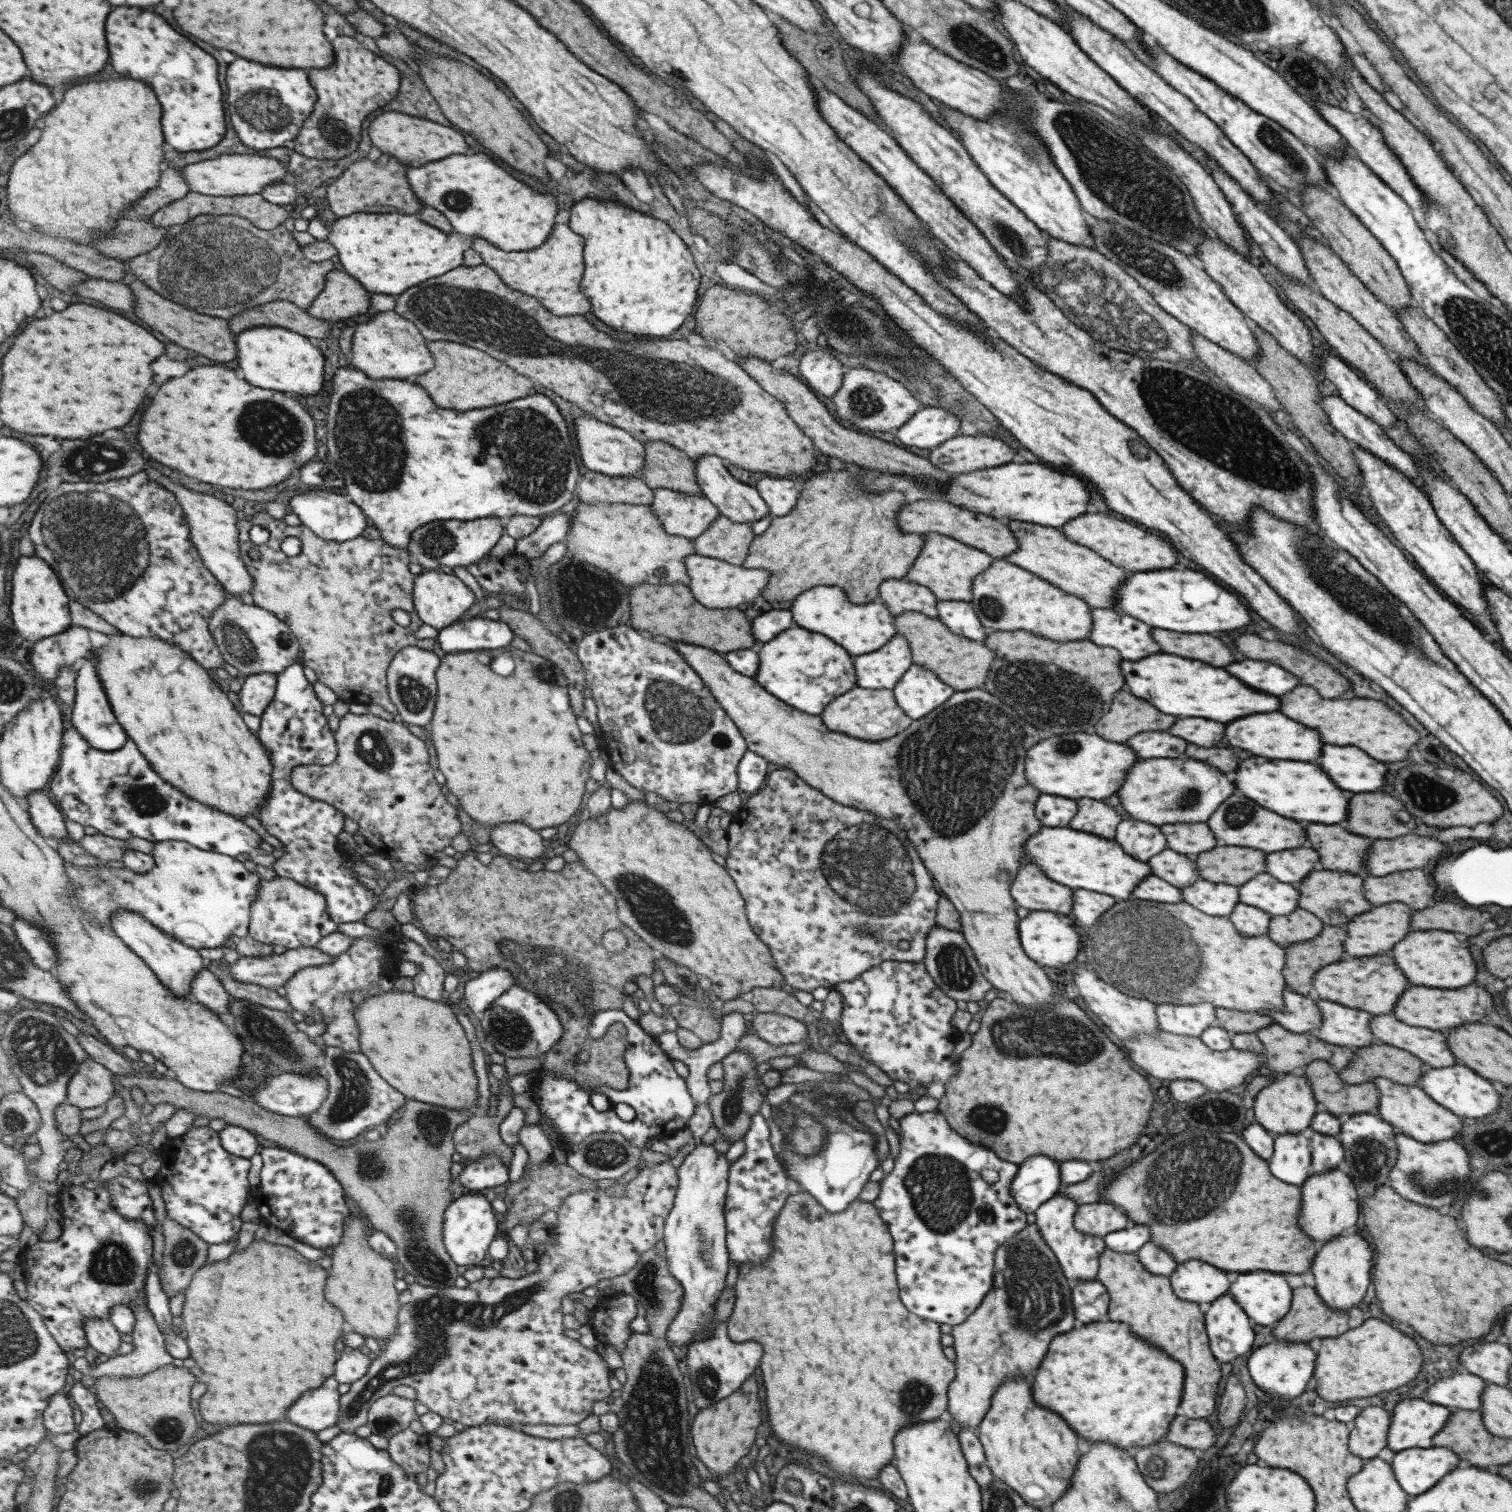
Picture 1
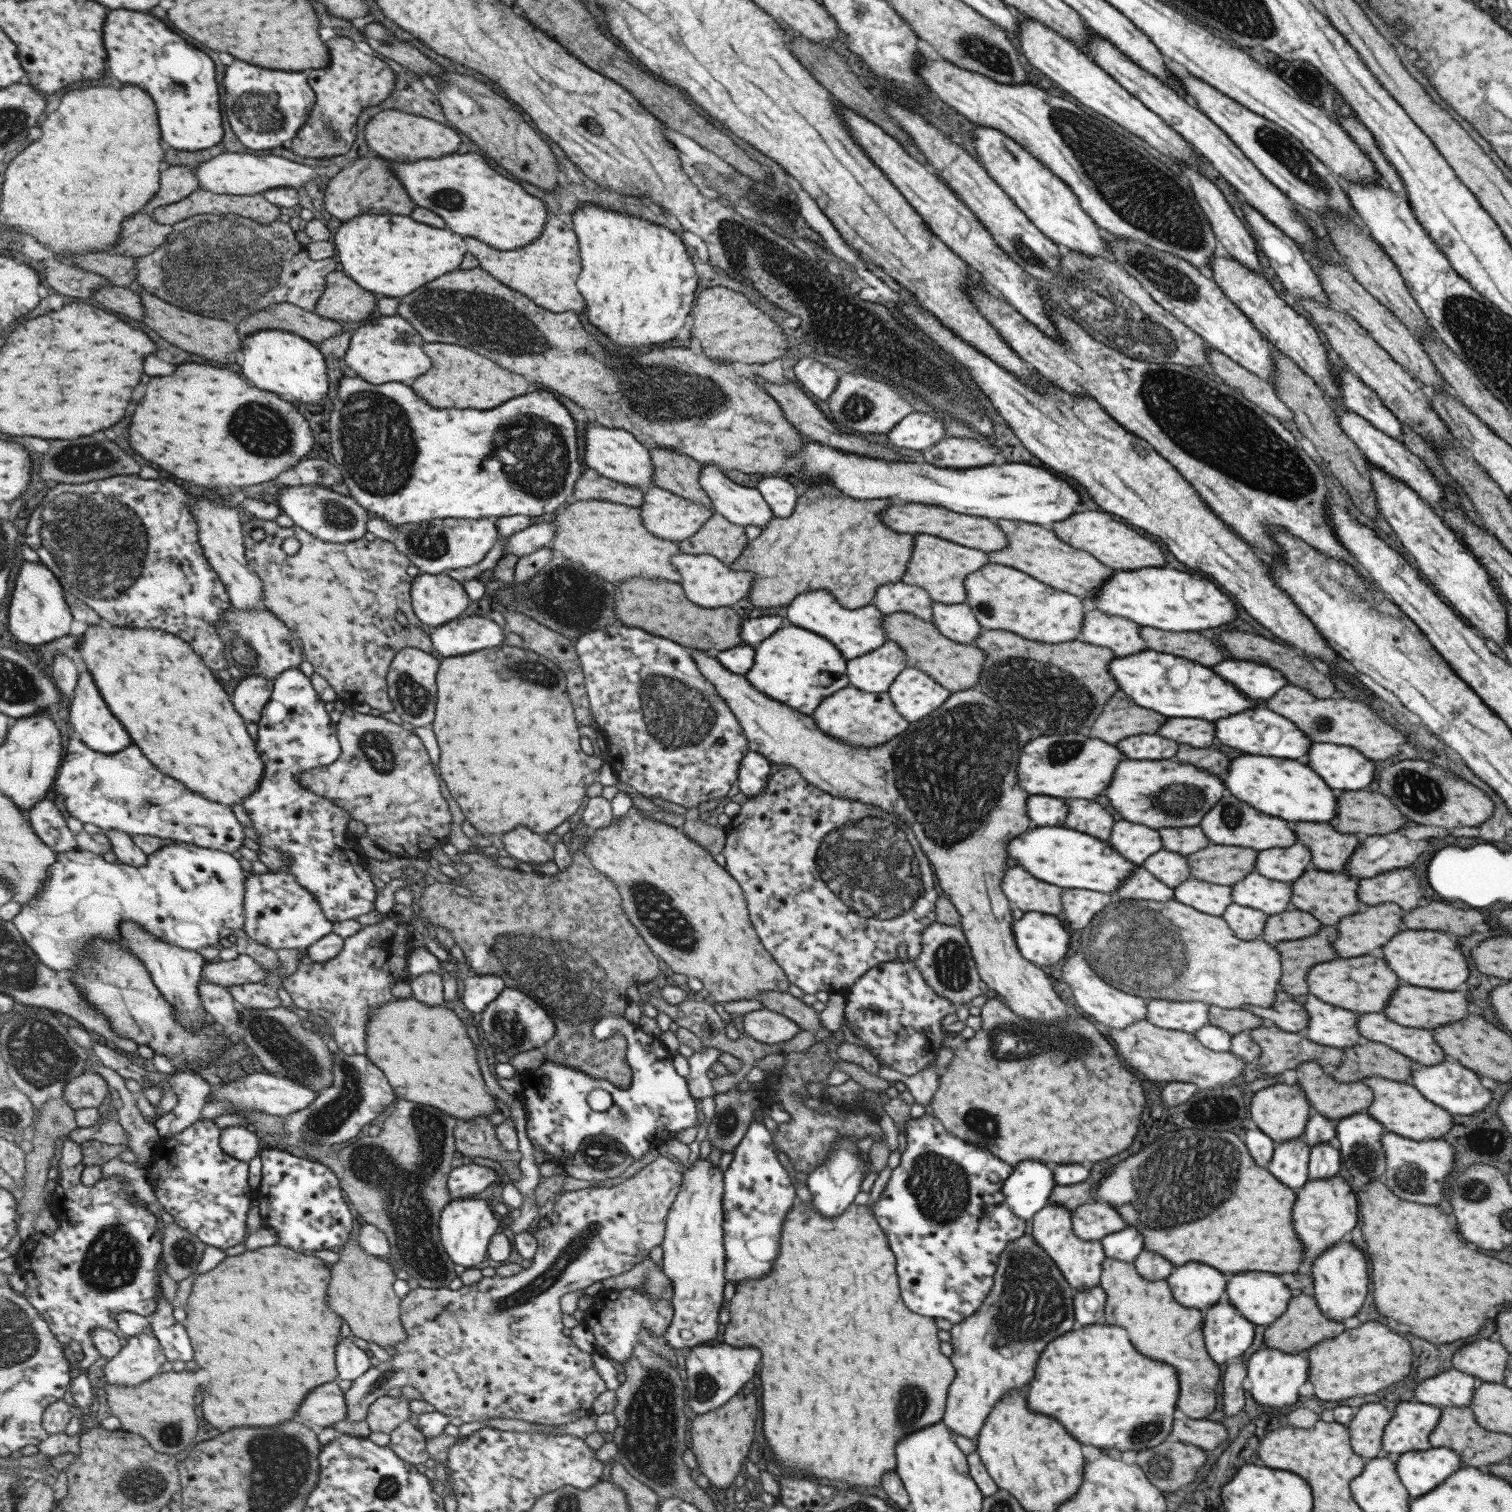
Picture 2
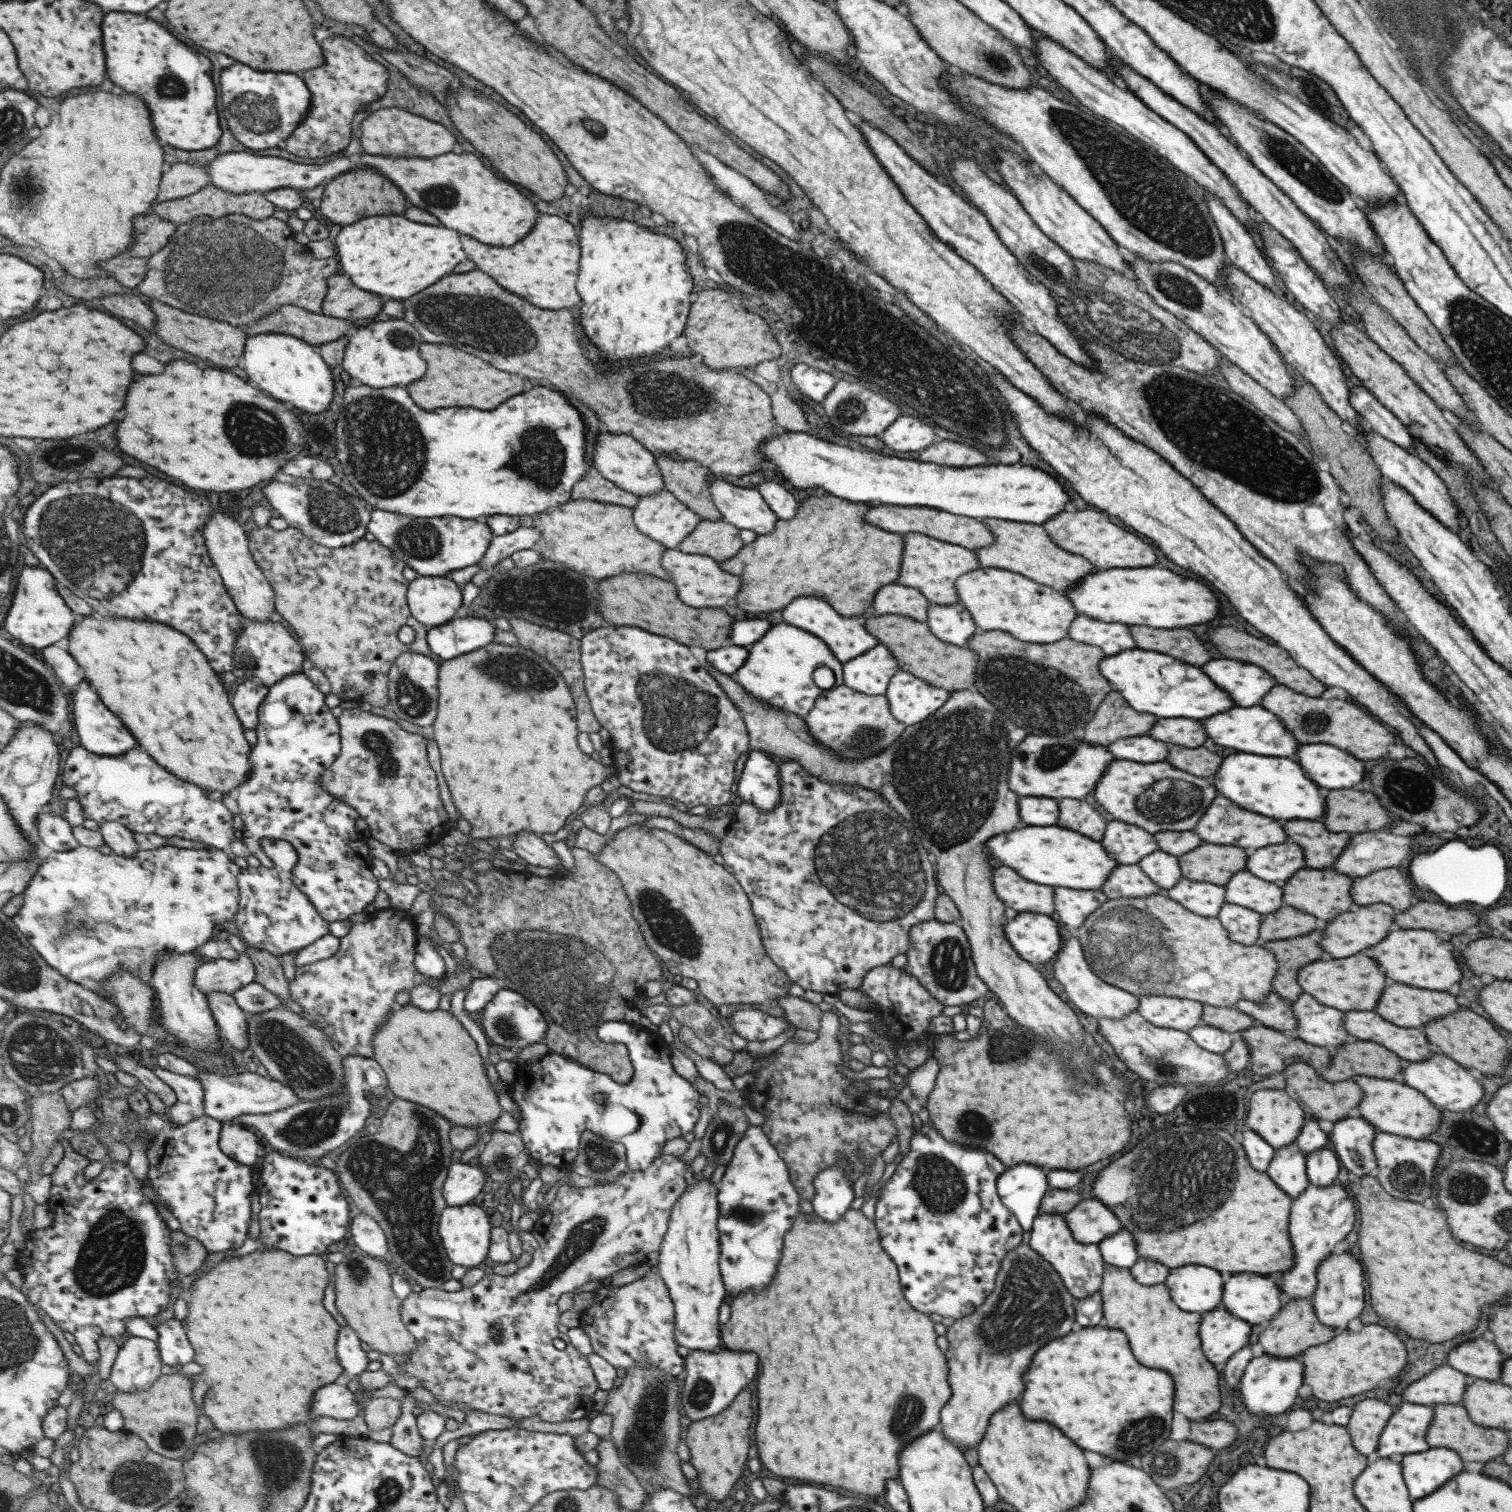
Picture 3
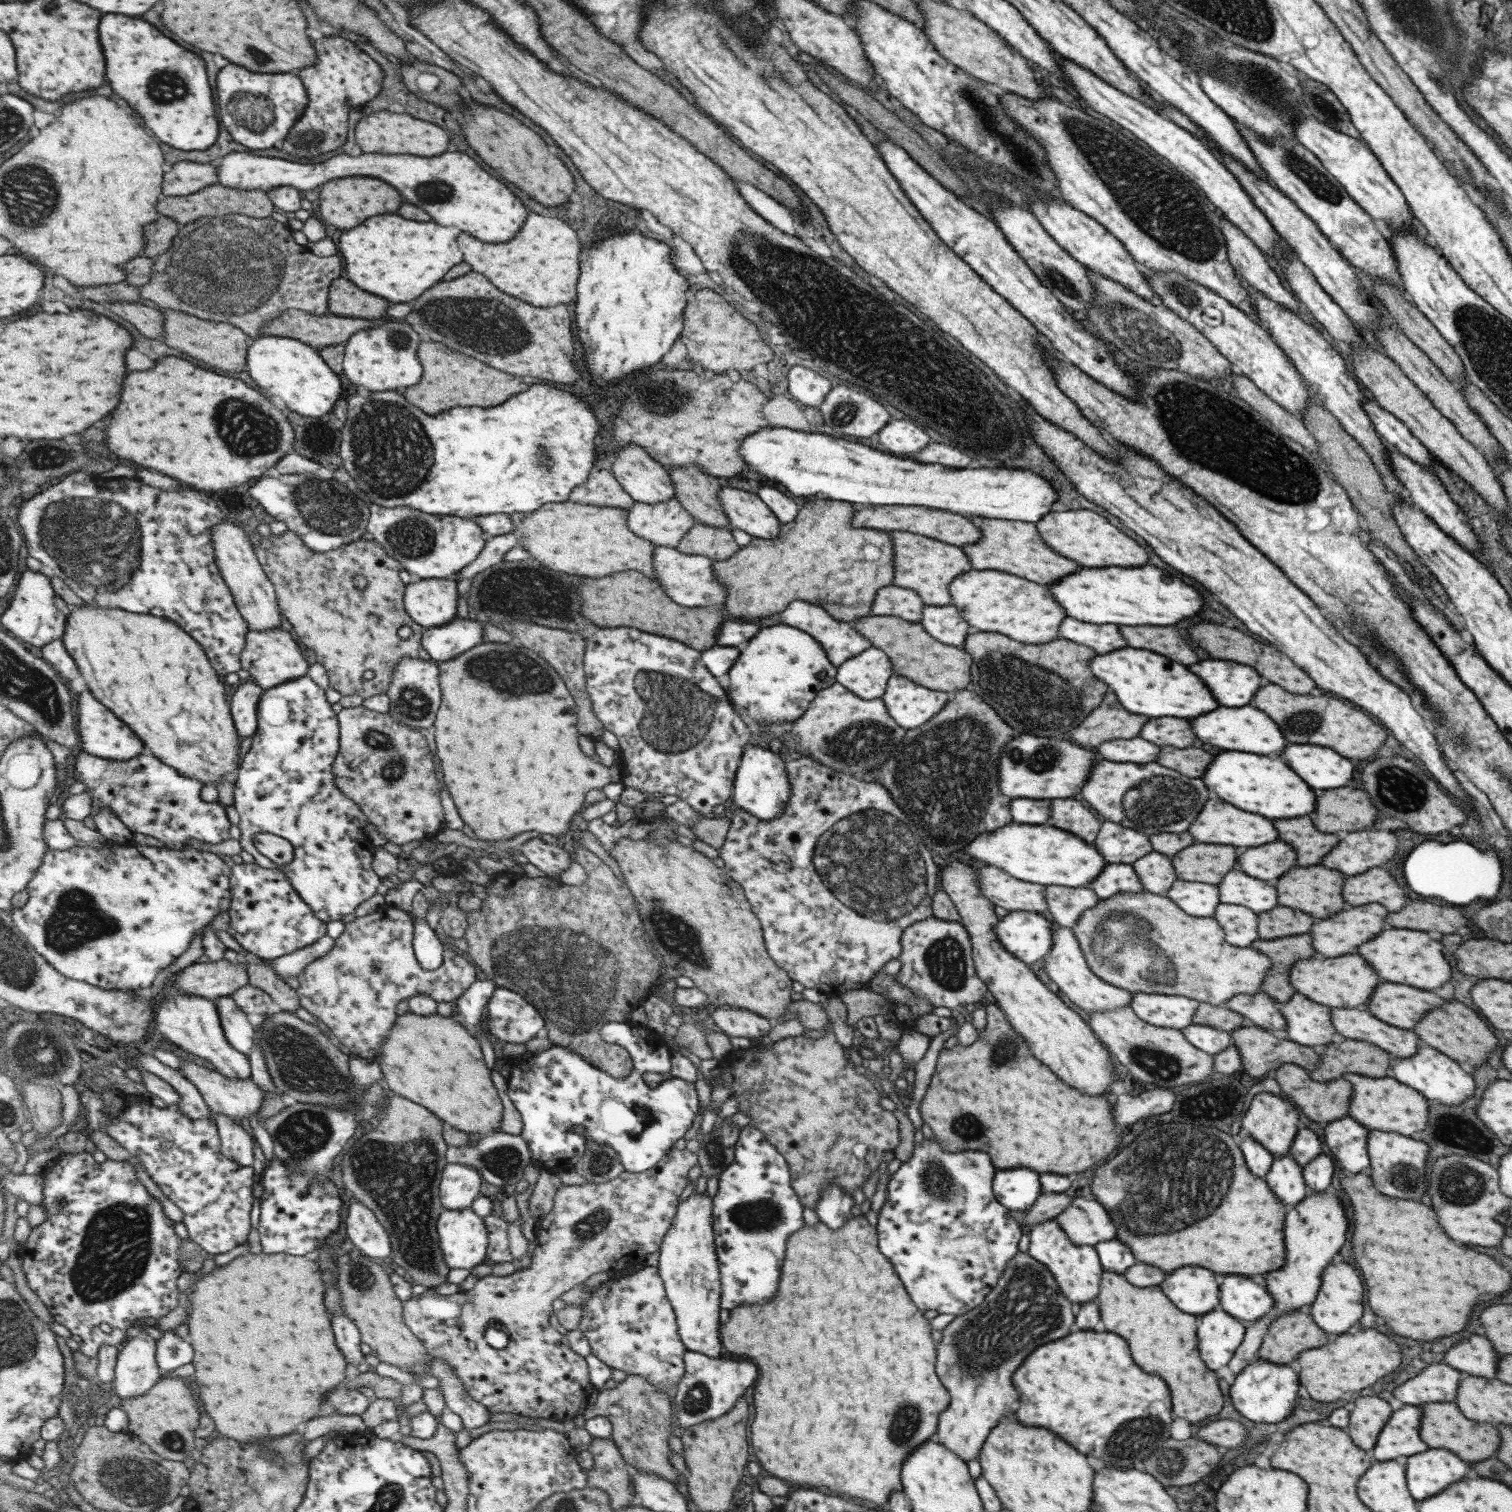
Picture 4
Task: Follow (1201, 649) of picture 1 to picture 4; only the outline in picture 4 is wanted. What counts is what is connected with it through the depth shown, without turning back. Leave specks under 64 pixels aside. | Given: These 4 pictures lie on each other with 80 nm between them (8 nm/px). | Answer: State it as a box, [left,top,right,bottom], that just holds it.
[1118,625,1199,664]

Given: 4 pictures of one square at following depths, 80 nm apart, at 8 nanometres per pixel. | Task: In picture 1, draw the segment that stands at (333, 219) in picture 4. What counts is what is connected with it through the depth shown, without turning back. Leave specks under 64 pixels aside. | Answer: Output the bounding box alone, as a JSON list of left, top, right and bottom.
[326,154,423,218]

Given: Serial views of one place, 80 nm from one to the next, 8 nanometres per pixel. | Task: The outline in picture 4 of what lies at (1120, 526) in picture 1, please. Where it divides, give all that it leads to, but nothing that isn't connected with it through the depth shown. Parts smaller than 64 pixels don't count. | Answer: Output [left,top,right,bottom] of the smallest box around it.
[1034,509,1147,568]

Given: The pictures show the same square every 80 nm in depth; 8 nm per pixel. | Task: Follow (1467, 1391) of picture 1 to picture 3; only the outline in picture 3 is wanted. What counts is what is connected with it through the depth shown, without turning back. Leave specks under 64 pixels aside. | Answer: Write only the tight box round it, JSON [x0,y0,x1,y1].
[1402,1364,1469,1404]

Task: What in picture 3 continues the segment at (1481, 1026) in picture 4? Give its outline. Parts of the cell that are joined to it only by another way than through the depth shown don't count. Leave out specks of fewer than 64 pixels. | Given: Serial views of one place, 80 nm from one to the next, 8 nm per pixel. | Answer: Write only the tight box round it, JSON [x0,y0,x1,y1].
[1421,1010,1509,1075]

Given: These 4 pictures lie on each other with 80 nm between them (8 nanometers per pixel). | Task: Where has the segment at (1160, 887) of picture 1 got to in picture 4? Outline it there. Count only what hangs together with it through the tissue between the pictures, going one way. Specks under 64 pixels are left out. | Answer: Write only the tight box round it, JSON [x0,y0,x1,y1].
[1089,863,1141,899]

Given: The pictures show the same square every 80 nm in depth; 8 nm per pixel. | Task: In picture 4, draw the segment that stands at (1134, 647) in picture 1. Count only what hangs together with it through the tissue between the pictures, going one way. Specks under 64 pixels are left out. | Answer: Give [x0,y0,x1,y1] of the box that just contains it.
[1059,616,1126,655]

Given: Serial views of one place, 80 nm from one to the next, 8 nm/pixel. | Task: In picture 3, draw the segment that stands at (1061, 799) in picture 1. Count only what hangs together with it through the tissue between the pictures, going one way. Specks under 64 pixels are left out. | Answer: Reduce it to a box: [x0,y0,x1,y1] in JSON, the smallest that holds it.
[1019,796,1058,826]

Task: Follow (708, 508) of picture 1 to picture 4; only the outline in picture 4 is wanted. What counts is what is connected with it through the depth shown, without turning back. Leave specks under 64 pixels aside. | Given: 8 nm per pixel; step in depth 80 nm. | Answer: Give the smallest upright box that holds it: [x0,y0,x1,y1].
[628,497,697,548]

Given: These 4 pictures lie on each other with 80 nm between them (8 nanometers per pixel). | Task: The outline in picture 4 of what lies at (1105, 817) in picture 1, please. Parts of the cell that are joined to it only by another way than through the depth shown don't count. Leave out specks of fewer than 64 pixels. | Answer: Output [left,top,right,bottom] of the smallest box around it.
[1047,798,1100,843]

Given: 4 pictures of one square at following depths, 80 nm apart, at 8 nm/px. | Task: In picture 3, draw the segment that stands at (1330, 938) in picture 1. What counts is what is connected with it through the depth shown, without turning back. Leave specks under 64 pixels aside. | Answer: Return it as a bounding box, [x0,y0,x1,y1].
[1261,930,1323,1002]

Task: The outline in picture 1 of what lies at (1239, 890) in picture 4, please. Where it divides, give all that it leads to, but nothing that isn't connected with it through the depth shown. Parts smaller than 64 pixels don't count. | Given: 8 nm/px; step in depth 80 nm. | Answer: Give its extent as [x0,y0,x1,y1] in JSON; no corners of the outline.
[1238,874,1297,916]

